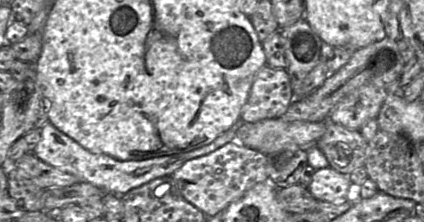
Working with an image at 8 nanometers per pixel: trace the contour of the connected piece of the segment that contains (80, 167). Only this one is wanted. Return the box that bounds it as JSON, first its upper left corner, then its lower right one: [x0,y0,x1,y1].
[33,121,237,196]

